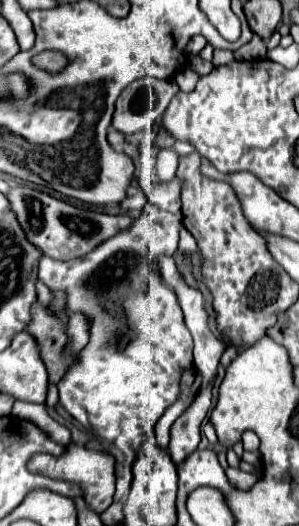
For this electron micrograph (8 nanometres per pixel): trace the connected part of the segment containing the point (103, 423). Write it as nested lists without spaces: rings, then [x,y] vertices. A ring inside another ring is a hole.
[[[160,210],[160,220],[152,218],[150,214],[142,214],[132,228],[116,234],[108,242],[102,242],[96,250],[90,254],[70,260],[70,262],[58,262],[50,256],[44,256],[40,260],[38,278],[54,292],[62,292],[66,296],[66,310],[68,312],[80,312],[90,322],[90,342],[84,350],[80,350],[78,358],[72,362],[68,372],[58,382],[60,390],[60,404],[86,428],[92,430],[92,434],[110,450],[110,454],[116,458],[116,494],[114,502],[124,502],[130,492],[132,482],[132,462],[143,442],[149,437],[149,431],[156,426],[160,416],[180,398],[180,376],[184,370],[192,370],[192,336],[184,326],[182,310],[178,306],[178,300],[174,298],[174,292],[168,290],[160,278],[160,296],[158,296],[158,312],[128,312],[124,308],[124,302],[136,296],[142,288],[140,282],[136,282],[136,270],[142,264],[148,266],[150,262],[158,260],[160,256],[172,256],[178,246],[178,234],[182,228],[182,216],[170,214]],[[110,300],[118,300],[118,314],[110,312]]]

